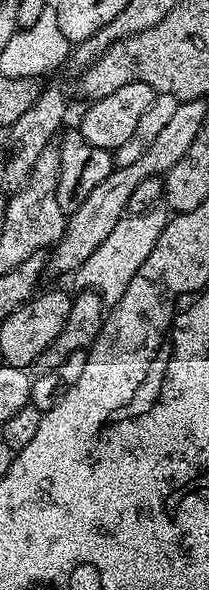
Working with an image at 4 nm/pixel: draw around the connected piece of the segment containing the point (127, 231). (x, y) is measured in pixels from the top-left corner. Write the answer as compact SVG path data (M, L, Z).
M162 205L144 213L123 215L116 229L112 229L112 233L100 241L100 249L96 249L96 253L92 253L92 257L88 257L88 261L73 272L72 279L79 283L79 288L95 291L103 303L118 303L120 297L124 297L124 289L128 289L132 277L136 277L140 265L148 261L148 253L156 249L156 241L160 241L160 233L164 233L167 218L167 208Z

